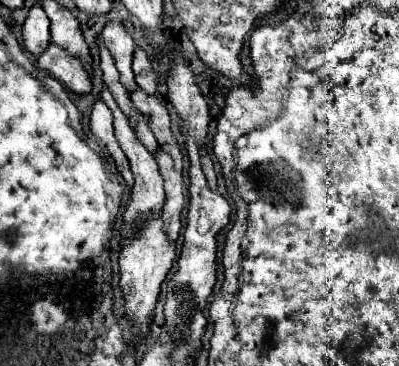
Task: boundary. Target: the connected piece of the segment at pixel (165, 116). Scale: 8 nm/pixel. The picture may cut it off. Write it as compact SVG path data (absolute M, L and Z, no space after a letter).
M136 88L132 94L130 94L134 106L144 114L148 116L150 120L150 128L158 140L158 144L162 144L174 158L174 166L176 170L182 170L182 154L180 154L180 146L170 130L170 112L168 108L162 104L160 98L152 96L152 94L144 94L142 88Z

